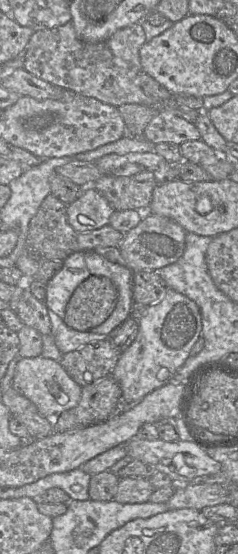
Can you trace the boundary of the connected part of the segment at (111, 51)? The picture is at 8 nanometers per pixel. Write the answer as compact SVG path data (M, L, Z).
M69 22L51 29L35 31L21 56L26 71L55 86L96 98L117 108L134 103L159 111L166 109L194 124L201 111L177 105L174 95L169 100L153 98L136 85L136 76L142 71L139 51L146 42L140 23L122 28L106 40L88 43L77 36L72 22Z

